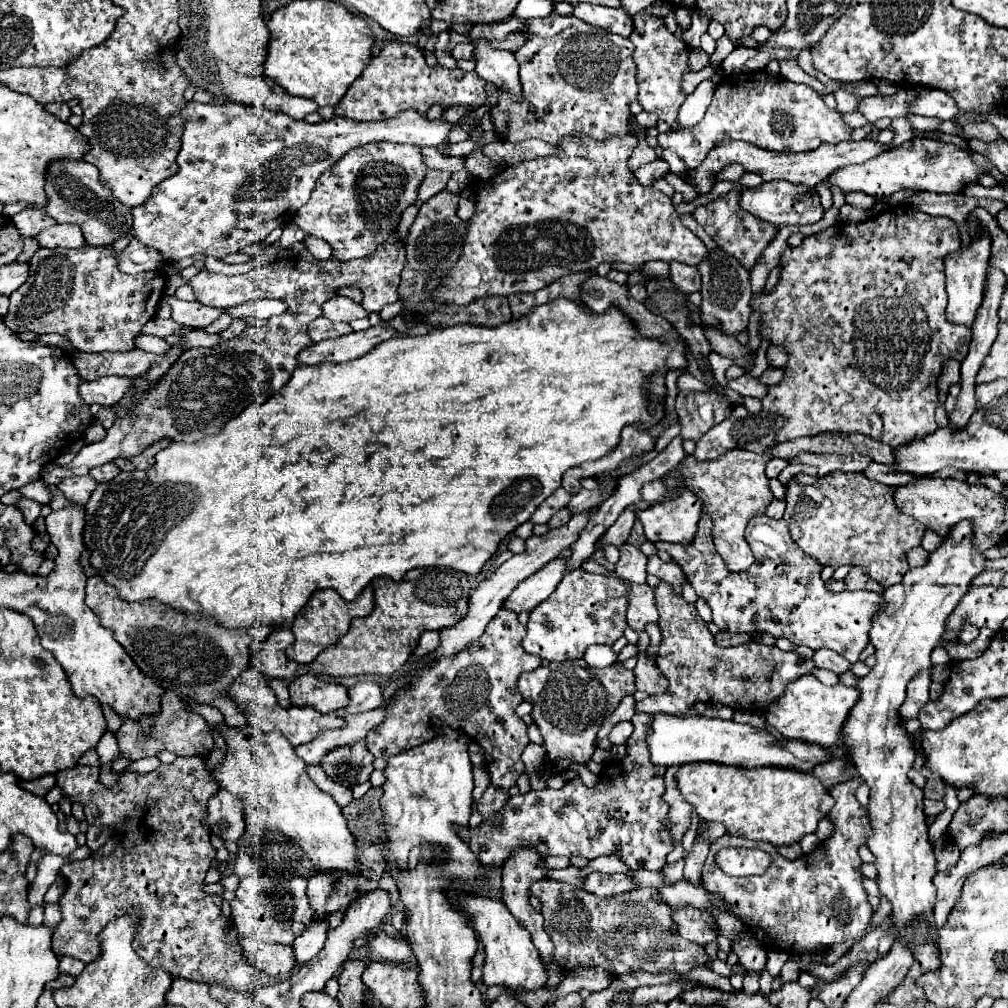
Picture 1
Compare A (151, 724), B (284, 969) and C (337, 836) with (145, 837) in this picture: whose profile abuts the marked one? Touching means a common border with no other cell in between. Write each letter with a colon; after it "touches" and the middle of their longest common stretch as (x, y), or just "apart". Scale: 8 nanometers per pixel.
A: touches (191, 755)
B: touches (244, 955)
C: touches (213, 780)

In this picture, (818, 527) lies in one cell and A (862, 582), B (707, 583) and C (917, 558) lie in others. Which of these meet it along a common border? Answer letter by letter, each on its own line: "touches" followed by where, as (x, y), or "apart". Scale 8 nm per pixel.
A: touches (869, 576)
B: touches (799, 546)
C: touches (906, 555)

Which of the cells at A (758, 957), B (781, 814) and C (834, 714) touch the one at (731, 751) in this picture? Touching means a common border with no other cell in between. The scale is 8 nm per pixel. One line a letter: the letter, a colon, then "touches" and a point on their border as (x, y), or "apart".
A: apart
B: touches (746, 767)
C: touches (808, 741)

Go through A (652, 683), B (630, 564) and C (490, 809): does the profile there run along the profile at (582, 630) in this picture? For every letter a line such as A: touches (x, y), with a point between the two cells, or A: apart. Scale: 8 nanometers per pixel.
A: apart
B: touches (619, 577)
C: touches (525, 650)

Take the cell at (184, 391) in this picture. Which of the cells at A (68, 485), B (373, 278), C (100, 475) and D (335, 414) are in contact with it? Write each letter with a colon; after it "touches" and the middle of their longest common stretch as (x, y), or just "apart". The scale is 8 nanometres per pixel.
A: touches (71, 476)
B: touches (295, 318)
C: touches (100, 465)
D: touches (237, 414)

